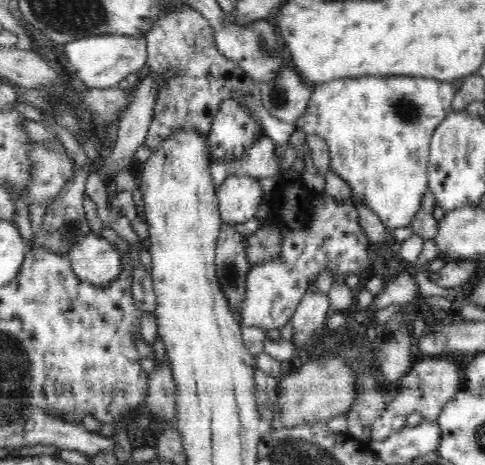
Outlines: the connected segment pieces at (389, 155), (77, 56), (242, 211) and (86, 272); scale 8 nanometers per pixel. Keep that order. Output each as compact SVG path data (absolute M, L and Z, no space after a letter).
M362 76L358 78L342 78L342 80L334 80L332 82L324 82L324 84L312 85L312 97L306 112L296 120L295 128L301 128L307 135L316 134L328 143L330 147L330 169L334 173L340 175L344 181L348 182L352 189L352 205L368 205L385 224L388 230L396 230L396 228L406 228L410 226L414 216L422 206L422 196L429 190L428 188L428 158L430 158L430 142L432 134L438 128L438 125L452 113L452 102L457 92L452 82L442 82L434 78L416 78L407 76Z
M90 36L76 38L64 44L65 64L72 68L76 76L84 82L88 89L108 89L118 86L130 74L145 71L147 60L147 41L142 36Z
M231 174L217 188L219 211L223 222L236 224L255 218L260 201L266 197L259 179Z
M92 232L74 243L67 256L82 282L106 286L120 274L122 258L118 248Z

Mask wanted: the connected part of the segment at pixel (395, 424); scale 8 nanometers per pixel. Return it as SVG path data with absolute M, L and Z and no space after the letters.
M445 356L420 358L400 378L396 396L389 398L384 412L373 422L371 440L382 441L406 427L406 418L414 410L419 412L425 420L437 422L444 405L462 390L464 378L462 370L456 368L454 362L448 361Z

